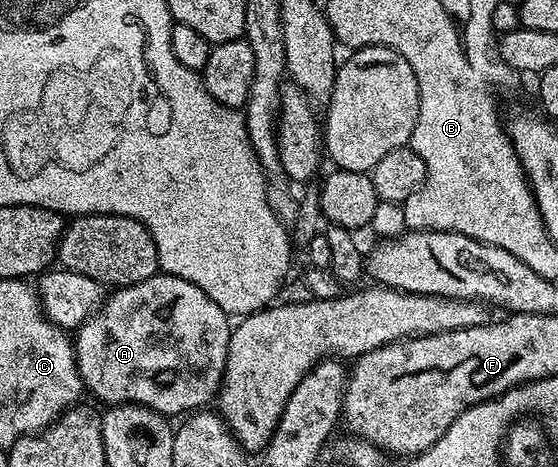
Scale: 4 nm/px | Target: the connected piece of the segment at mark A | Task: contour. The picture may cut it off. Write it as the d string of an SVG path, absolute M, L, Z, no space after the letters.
M158 274L147 282L110 291L105 303L76 329L77 373L88 395L102 400L102 405L142 404L166 418L192 414L212 405L221 390L230 331L230 317L199 286L178 276Z

